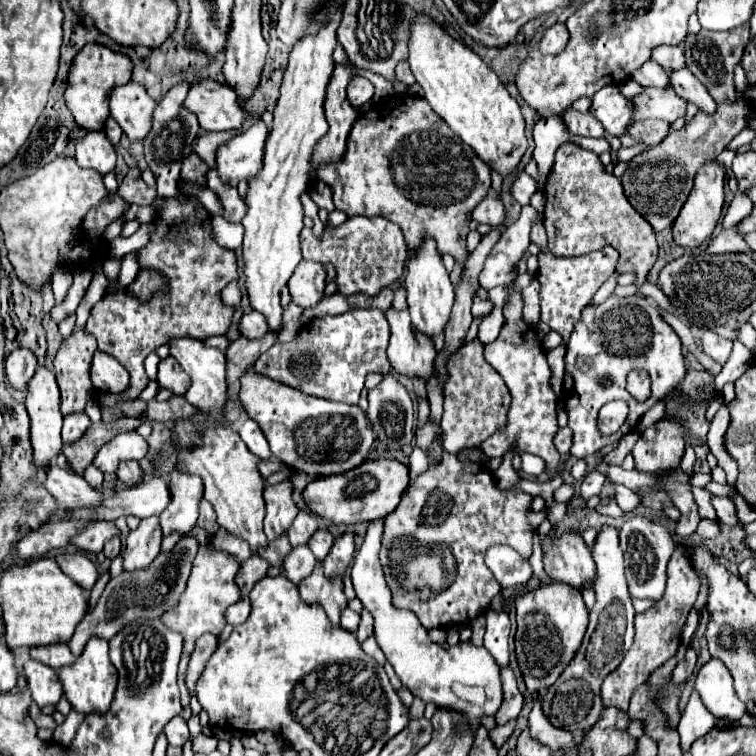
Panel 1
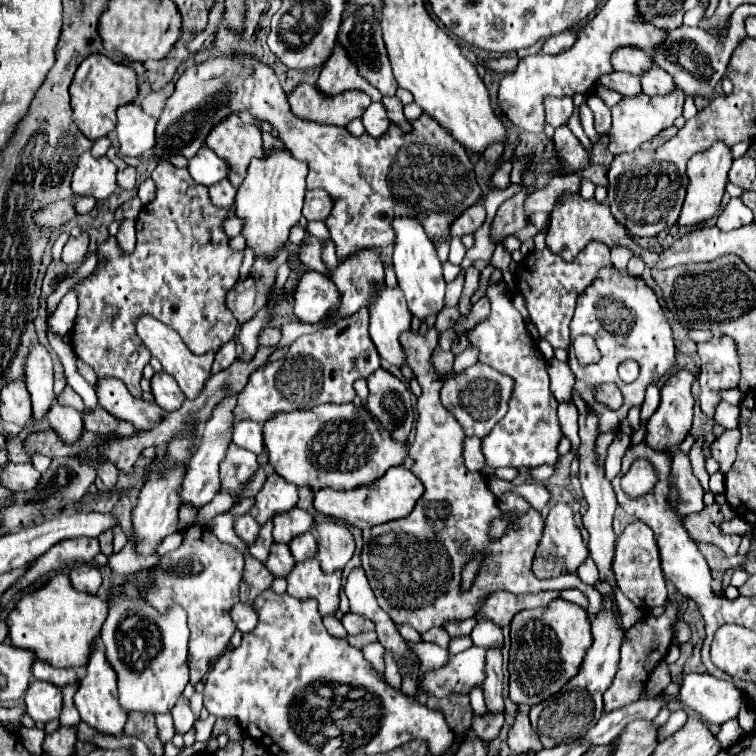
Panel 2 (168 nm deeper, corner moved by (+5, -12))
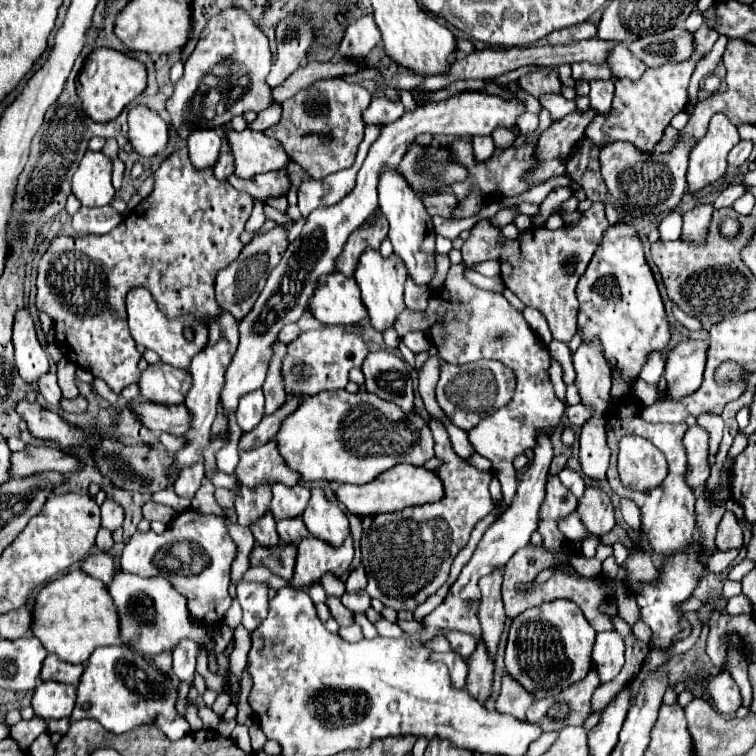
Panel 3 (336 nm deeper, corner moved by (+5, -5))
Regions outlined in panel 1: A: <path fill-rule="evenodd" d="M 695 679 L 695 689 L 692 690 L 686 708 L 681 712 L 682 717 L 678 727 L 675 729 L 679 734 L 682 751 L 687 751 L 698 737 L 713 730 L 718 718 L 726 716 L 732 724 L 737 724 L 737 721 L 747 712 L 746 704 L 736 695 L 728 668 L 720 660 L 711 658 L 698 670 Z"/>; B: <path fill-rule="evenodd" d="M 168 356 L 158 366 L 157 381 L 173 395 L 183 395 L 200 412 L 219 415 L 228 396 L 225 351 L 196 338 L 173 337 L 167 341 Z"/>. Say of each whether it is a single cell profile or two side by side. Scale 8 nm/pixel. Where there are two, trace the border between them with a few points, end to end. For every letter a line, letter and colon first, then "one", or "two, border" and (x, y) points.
A: two, border (694, 690), (698, 692), (703, 705), (717, 718)
B: two, border (168, 356), (175, 361), (190, 379), (190, 384), (183, 395)

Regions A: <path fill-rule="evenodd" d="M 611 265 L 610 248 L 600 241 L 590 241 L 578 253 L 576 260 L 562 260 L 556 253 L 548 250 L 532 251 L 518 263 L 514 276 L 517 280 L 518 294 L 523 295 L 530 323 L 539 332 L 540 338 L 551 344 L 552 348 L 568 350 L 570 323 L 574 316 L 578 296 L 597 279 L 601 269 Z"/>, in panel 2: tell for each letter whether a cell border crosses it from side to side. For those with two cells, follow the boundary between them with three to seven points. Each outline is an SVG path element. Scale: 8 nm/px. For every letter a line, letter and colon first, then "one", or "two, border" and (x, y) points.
A: one

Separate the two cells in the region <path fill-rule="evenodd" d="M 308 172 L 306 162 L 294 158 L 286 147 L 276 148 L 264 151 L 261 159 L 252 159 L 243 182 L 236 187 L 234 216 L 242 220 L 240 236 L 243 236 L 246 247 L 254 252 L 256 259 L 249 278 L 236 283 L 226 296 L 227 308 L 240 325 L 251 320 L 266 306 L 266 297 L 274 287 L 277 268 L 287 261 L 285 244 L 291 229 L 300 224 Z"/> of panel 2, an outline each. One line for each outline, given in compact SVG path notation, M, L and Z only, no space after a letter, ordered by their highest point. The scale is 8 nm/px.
M286 147L264 151L261 159L252 159L249 163L243 182L236 187L234 216L242 220L240 236L254 252L255 259L264 257L273 261L280 250L287 248L289 232L300 224L302 217L308 172L306 162L294 158Z
M287 249L280 250L273 261L264 257L256 258L249 278L236 283L226 296L227 308L232 316L242 325L248 322L266 306L266 297L274 287L277 268L287 261Z

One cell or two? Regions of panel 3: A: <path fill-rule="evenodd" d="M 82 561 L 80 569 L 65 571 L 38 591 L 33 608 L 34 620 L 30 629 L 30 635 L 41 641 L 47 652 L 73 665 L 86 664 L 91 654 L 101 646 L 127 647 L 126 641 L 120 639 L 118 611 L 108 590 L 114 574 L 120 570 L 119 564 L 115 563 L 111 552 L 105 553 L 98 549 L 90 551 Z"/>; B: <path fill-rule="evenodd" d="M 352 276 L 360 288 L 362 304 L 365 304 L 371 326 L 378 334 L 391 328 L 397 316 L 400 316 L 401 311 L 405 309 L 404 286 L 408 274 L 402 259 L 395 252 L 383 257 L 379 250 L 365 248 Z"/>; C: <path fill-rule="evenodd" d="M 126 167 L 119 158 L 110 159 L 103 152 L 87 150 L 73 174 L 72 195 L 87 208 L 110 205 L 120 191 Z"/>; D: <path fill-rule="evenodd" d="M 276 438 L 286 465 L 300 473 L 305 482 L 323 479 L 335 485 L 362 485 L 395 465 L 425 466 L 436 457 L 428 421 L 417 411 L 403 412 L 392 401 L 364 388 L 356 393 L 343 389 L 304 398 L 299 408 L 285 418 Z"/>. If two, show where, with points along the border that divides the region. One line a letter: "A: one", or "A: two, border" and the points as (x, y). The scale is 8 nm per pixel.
A: two, border (80, 569), (90, 576), (100, 579), (107, 586)
B: one
C: two, border (112, 159), (111, 184), (116, 192)
D: one

